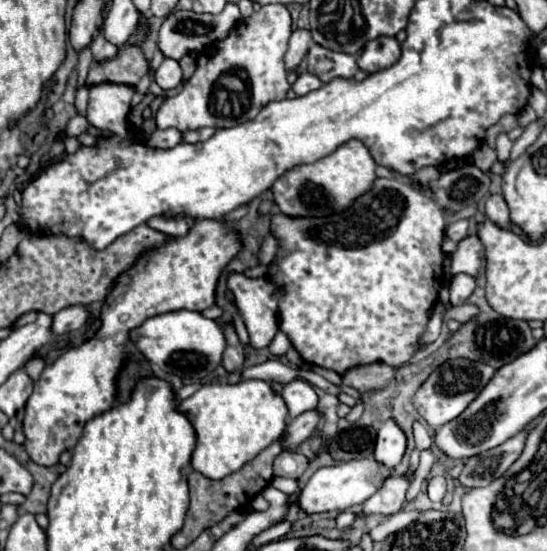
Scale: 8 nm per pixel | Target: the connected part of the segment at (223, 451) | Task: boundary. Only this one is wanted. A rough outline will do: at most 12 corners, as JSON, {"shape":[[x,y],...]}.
{"shape":[[267,381],[203,385],[181,411],[191,467],[215,481],[279,439]]}

